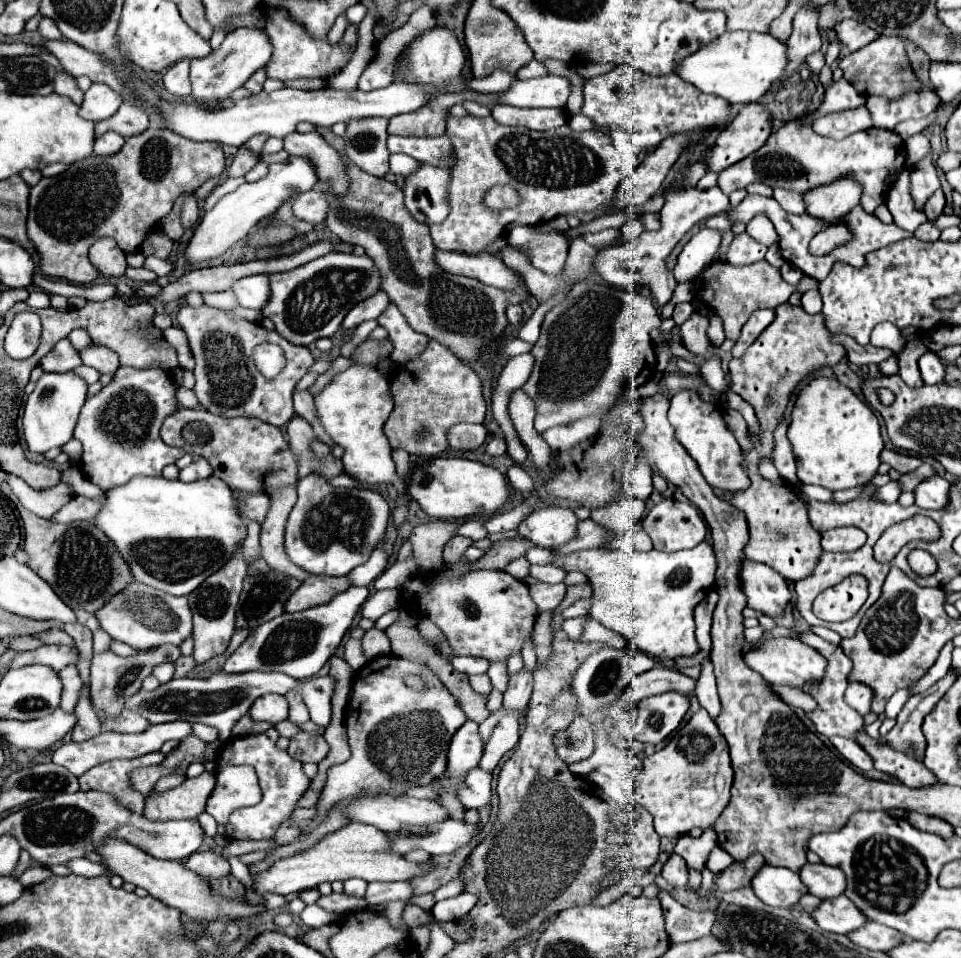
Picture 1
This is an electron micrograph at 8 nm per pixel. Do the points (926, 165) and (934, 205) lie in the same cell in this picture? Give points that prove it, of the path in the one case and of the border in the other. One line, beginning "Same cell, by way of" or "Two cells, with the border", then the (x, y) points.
Two cells, with the border (923, 210), (926, 200), (936, 190), (941, 189)

